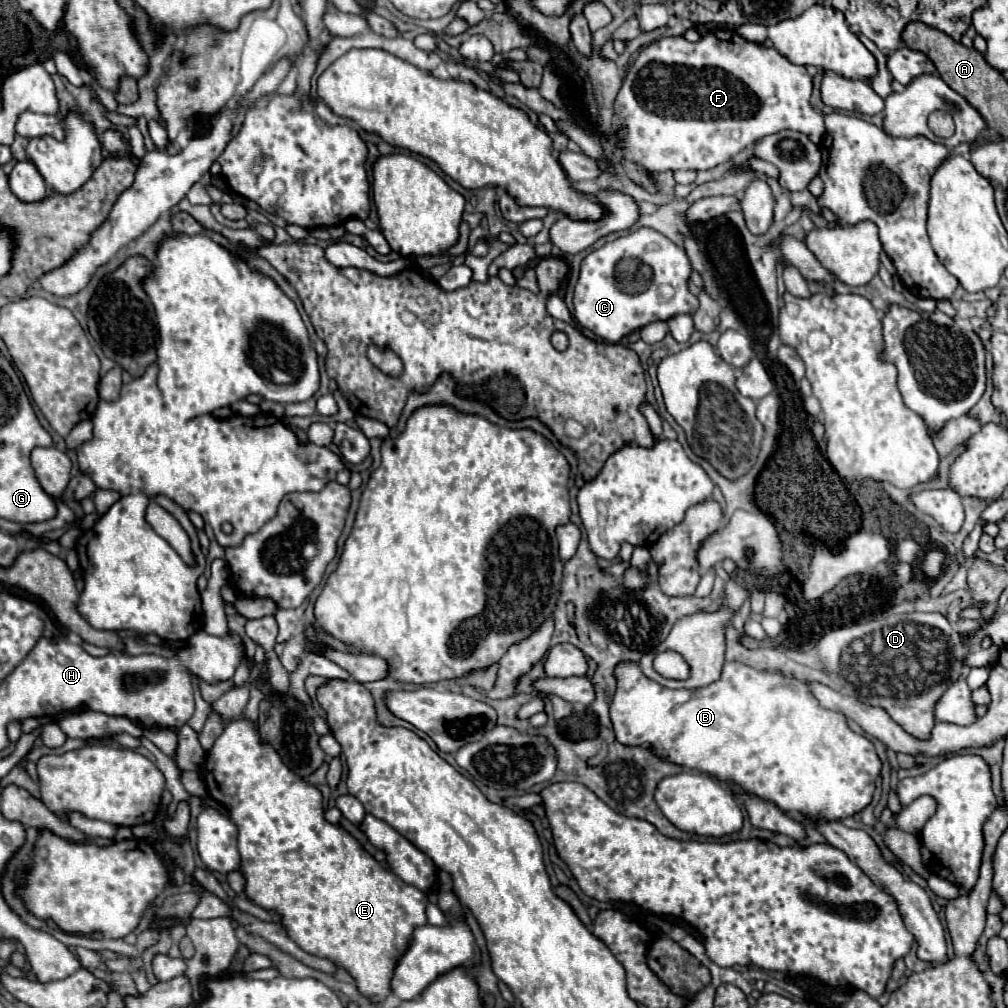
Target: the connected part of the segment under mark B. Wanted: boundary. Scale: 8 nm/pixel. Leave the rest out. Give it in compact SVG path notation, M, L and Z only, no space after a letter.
M618 663L618 667L614 667L614 677L616 677L616 695L612 697L612 703L610 703L610 719L612 719L612 725L614 725L614 733L616 733L616 739L622 743L622 745L628 745L628 747L638 747L638 745L648 745L654 755L658 755L660 759L670 759L670 763L676 763L676 765L686 765L688 769L696 769L700 773L706 773L718 781L726 781L726 783L734 783L734 785L740 785L742 791L746 791L748 795L754 795L754 797L760 797L764 801L770 801L774 803L776 807L780 807L782 811L800 811L812 819L826 819L826 821L836 821L836 819L844 819L844 817L850 817L854 813L858 813L860 809L864 809L870 801L872 801L872 795L874 795L874 779L880 775L880 769L882 769L882 763L874 751L874 745L864 737L864 735L858 735L854 733L848 725L846 725L846 717L842 713L836 713L836 711L830 711L830 709L824 709L812 695L812 691L808 689L808 685L796 677L790 677L790 675L782 675L780 671L758 671L754 667L748 667L744 663L724 663L724 669L722 669L722 677L718 681L714 681L712 685L706 685L706 687L700 687L700 689L668 689L668 687L662 687L660 683L648 679L640 665L638 663Z

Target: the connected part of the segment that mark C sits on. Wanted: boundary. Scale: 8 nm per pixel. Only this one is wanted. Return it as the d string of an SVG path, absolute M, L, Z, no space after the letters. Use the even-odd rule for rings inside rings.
M640 227L584 257L572 299L574 319L604 341L618 343L622 337L648 323L668 321L678 313L692 315L698 309L698 297L688 291L686 281L690 273L692 265L684 249L674 245L662 233ZM634 259L642 269L652 269L648 285L646 271L634 271Z

